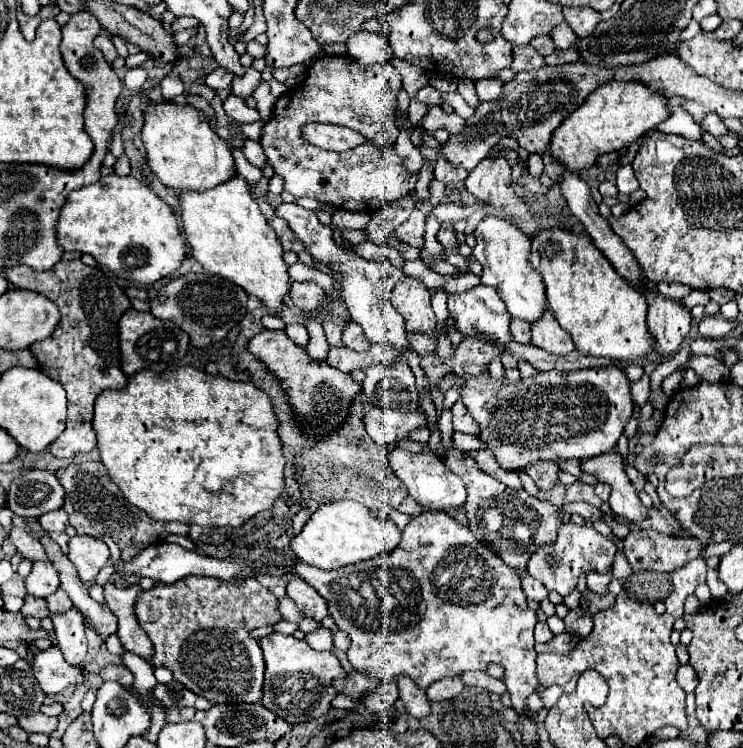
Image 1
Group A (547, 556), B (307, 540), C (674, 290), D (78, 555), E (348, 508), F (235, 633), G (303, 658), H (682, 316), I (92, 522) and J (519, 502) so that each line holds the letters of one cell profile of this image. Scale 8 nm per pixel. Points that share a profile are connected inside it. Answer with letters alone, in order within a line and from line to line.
A
B E
C
D
F
G
H
I
J

